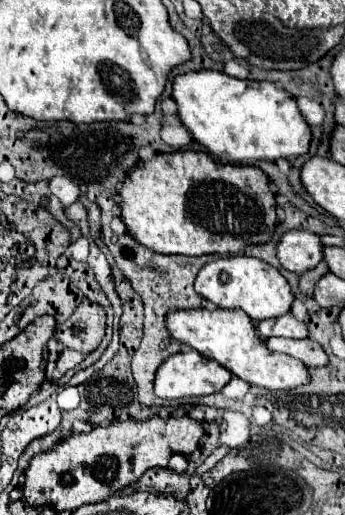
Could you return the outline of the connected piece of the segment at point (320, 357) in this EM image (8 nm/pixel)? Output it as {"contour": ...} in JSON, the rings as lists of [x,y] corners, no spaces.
{"contour":[[[268,337],[266,339],[268,349],[274,353],[286,353],[290,357],[300,359],[306,367],[322,367],[328,363],[328,357],[320,343],[312,339],[280,339],[280,337]]]}

